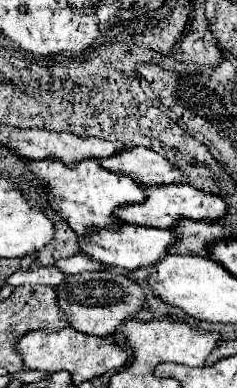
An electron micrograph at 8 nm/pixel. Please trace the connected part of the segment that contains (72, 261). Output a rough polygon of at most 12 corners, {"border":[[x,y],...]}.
{"border":[[70,256],[56,268],[66,274],[102,270],[104,264],[94,258]]}

